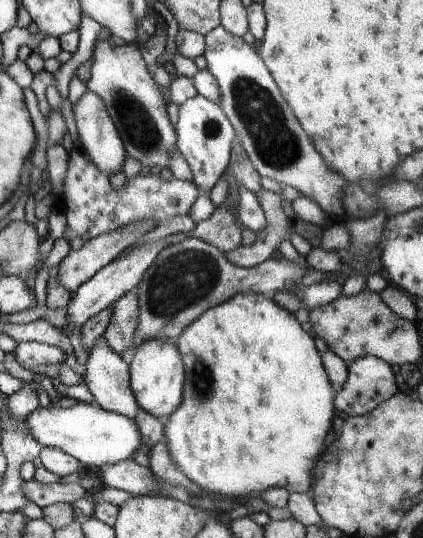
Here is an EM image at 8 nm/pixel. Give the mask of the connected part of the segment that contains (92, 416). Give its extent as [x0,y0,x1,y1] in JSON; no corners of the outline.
[26,402,146,470]

